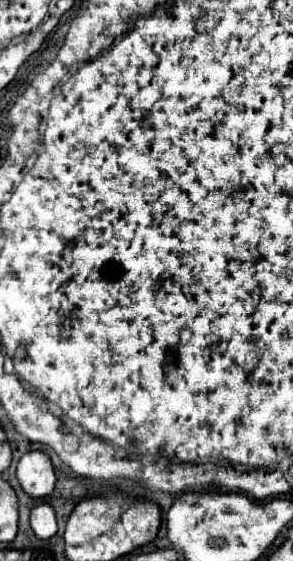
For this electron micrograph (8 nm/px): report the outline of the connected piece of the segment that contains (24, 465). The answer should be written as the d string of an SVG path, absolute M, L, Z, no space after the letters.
M42 451L26 453L18 463L18 481L22 489L32 497L46 497L54 491L56 475L52 461Z

